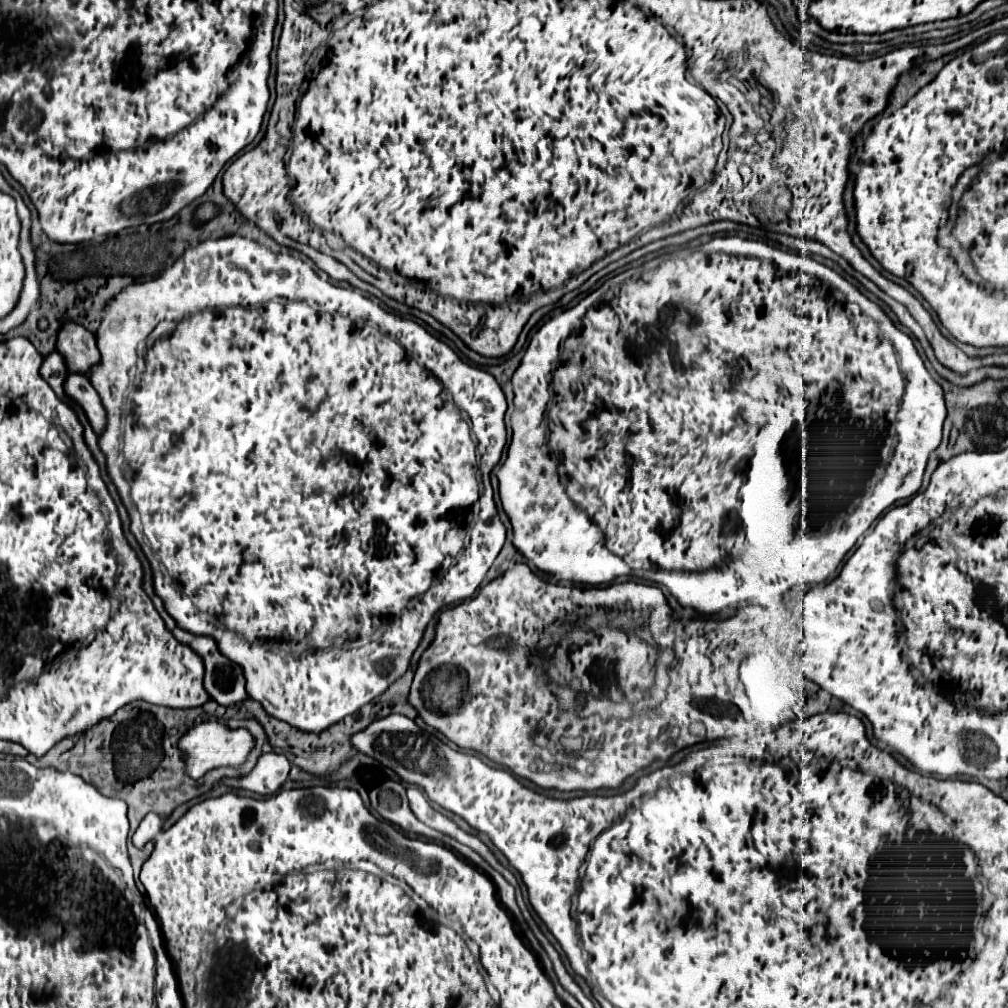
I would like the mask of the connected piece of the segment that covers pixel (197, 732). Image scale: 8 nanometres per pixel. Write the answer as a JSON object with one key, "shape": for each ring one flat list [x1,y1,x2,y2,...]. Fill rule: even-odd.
{"shape":[[210,719,210,721,202,721,202,723,190,727,190,731,186,735,182,735,182,739,178,741,178,747,184,755,186,775,190,775,192,779,200,779,210,769,242,767,248,761,248,755,250,755,252,747,256,747,256,739,244,727,242,729,232,729,222,719]]}

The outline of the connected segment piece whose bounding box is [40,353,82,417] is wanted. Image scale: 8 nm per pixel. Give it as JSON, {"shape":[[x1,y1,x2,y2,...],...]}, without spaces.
{"shape":[[50,353,48,357,44,357,44,363,42,363,40,373,42,373,42,377,48,381,48,385,56,391,56,395,58,395,62,401,66,401,68,405,72,405,74,411,80,413,80,417,82,417,80,405,78,405,76,401,72,401,72,397,68,397,66,391,64,391,64,379,68,377,68,367,66,367,64,357,62,357,60,353]]}

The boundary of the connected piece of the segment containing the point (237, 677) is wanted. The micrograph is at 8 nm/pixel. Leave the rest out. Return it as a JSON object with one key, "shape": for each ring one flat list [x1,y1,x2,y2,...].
{"shape":[[154,591,154,607,158,609,158,613,160,613,160,617,166,621,166,627,174,633,174,637,176,639,180,639,180,643,186,643,186,645,190,645,202,659,204,659,204,665,206,665,206,675,204,675,204,687,206,687,206,691,210,693,210,697,214,699,214,701,218,701,220,705,234,705,234,703,240,703,240,701,244,701,244,699,248,699,248,691,246,691,246,679,244,679,244,671,240,671,240,665,236,665,236,663,232,663,228,657,224,657,224,655,220,655,220,649,216,647,216,641,212,639,212,637,206,637,206,635,194,635,194,633,190,633,190,631,184,631,184,629,180,629,178,627,178,623,168,615,168,611,166,611,166,607,164,607,164,603,162,603,162,599,156,595,156,591]]}

